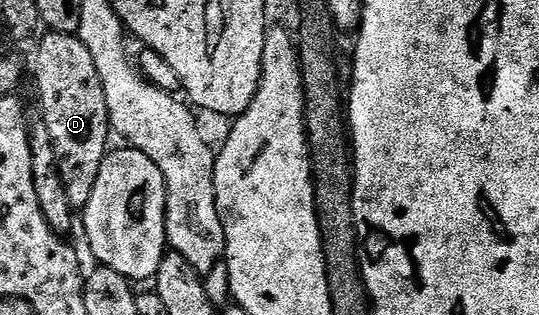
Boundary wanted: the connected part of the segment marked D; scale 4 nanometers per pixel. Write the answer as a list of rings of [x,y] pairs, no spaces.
[[[46,31],[36,44],[37,53],[33,56],[33,68],[31,64],[31,80],[33,76],[37,83],[37,100],[41,103],[39,119],[51,134],[51,146],[55,146],[55,162],[59,162],[59,178],[63,178],[63,186],[67,190],[67,202],[71,202],[74,210],[84,210],[87,202],[91,202],[95,178],[99,178],[99,170],[111,148],[107,94],[103,94],[103,82],[99,82],[99,70],[95,70],[95,61],[91,59],[87,46],[83,46],[83,42],[75,34]]]

